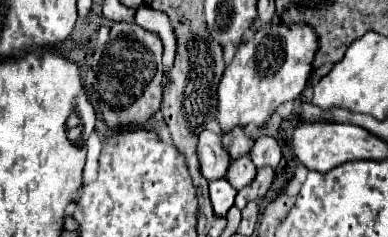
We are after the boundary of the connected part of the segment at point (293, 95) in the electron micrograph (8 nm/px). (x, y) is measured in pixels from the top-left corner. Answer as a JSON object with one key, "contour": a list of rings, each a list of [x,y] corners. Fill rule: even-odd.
{"contour":[[[274,20],[270,24],[264,24],[254,36],[252,40],[246,40],[244,44],[238,46],[238,52],[234,56],[234,60],[230,62],[230,66],[226,66],[220,86],[218,86],[218,114],[216,120],[220,124],[222,134],[228,134],[230,130],[234,130],[236,126],[248,126],[248,124],[256,124],[256,126],[264,126],[264,122],[274,114],[274,110],[288,102],[288,100],[296,100],[308,82],[308,76],[312,72],[312,58],[316,52],[316,32],[306,26],[306,24],[296,24],[296,26],[286,26],[280,20]]]}

